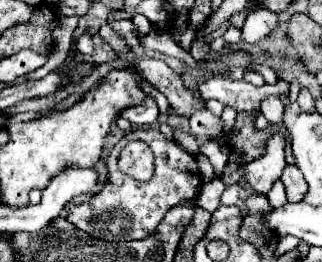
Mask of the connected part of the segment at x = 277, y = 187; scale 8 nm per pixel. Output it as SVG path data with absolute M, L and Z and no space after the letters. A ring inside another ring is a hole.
M280 180L274 182L274 186L272 186L272 190L266 194L266 198L270 200L272 208L280 208L280 206L286 206L286 204L288 204L286 192L284 192L284 184L282 184Z

